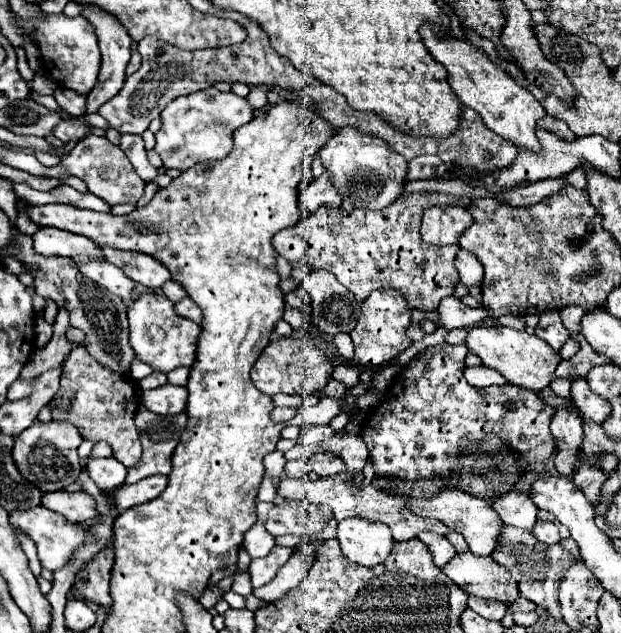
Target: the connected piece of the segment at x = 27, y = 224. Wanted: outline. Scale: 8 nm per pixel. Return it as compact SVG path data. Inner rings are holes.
M20 200L20 202L18 202L18 210L20 210L20 214L18 214L18 220L16 220L18 230L20 230L22 234L34 234L40 226L36 226L34 222L30 222L30 218L24 214L24 206L26 206L26 202Z

